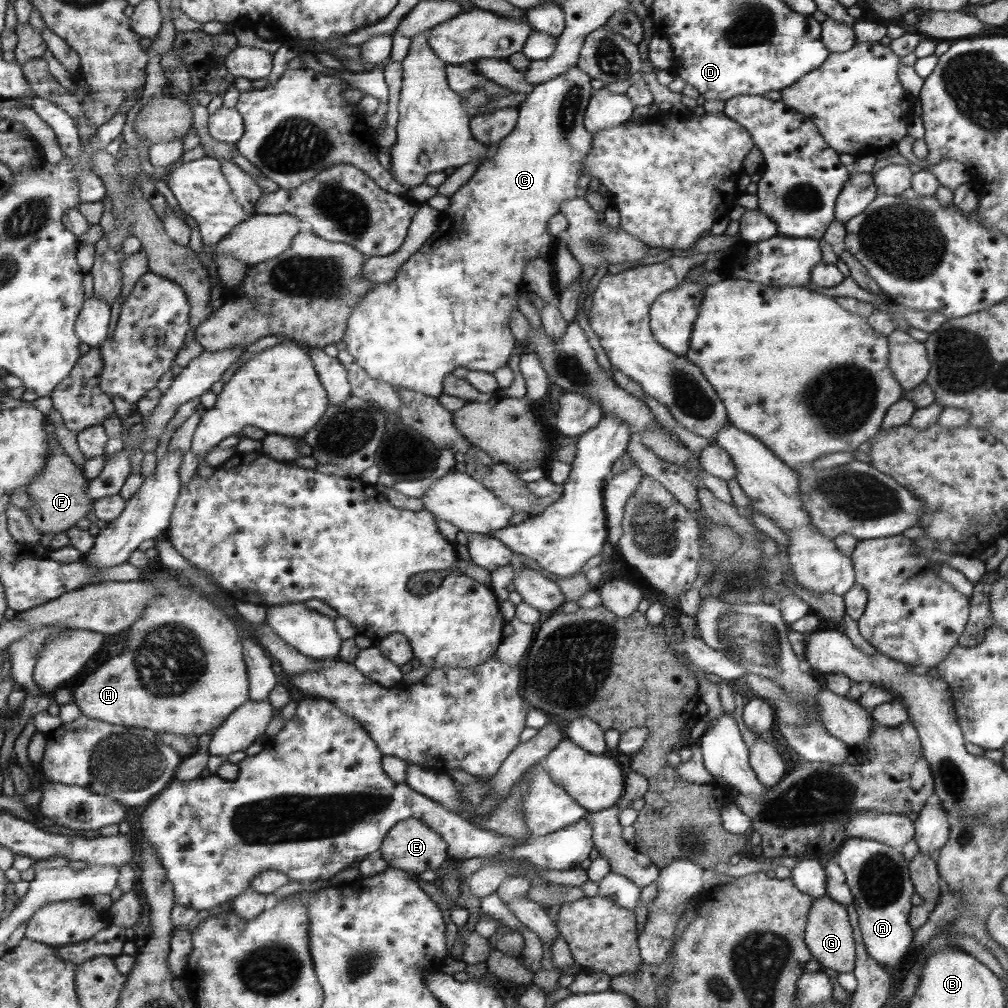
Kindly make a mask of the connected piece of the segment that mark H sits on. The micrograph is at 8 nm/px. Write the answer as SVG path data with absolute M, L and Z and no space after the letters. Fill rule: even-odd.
M163 569L163 573L165 574L161 579L155 575L144 577L143 581L149 583L158 594L148 602L148 606L142 610L142 613L135 619L135 624L131 626L131 631L127 638L127 644L129 644L129 646L125 648L125 652L121 652L121 654L111 658L107 664L103 664L103 666L100 666L94 673L87 676L82 684L74 688L74 692L69 691L65 686L57 688L53 694L60 707L75 700L81 707L82 714L91 717L93 720L103 720L107 721L109 724L116 724L119 726L151 729L151 732L154 732L163 738L166 734L191 735L194 737L208 733L209 731L213 732L217 727L221 726L227 718L227 715L230 715L231 712L237 710L241 704L247 702L248 678L243 660L242 642L238 635L238 628L221 608L217 608L207 602L204 597L201 597L199 594L192 591L191 587L184 584L174 573L169 572L167 569Z

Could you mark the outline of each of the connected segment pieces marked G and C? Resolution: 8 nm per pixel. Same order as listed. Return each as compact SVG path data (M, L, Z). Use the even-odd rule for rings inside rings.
M819 896L811 904L805 926L805 943L810 949L810 956L823 968L831 968L835 972L846 973L854 970L854 939L846 908L830 897Z
M573 69L542 82L535 84L532 91L525 97L524 101L516 106L518 114L515 126L509 131L506 137L503 137L493 148L489 159L479 164L475 172L461 185L453 194L447 197L449 206L444 212L439 212L438 223L425 241L423 241L416 251L413 251L406 259L402 260L399 272L395 274L395 278L391 282L385 284L375 284L371 287L371 292L367 292L363 296L363 300L359 300L359 304L355 306L355 310L351 312L351 316L347 319L346 335L342 341L347 347L347 352L353 356L355 364L365 369L367 376L374 377L375 380L381 380L385 384L395 388L408 388L411 392L418 392L425 396L438 398L441 392L441 382L446 374L451 373L454 368L461 367L477 372L492 373L499 366L505 365L507 356L513 348L513 336L509 332L509 316L511 312L517 309L517 295L521 290L519 284L525 281L525 277L521 272L526 268L527 263L536 258L548 259L557 239L550 235L549 220L555 213L560 212L560 204L566 200L578 197L578 178L582 173L582 161L586 158L587 153L591 150L593 136L586 131L586 127L582 123L585 116L586 106L589 103L593 89L589 86L590 78L583 70Z

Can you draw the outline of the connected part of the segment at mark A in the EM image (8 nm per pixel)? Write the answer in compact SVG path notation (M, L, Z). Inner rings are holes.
M847 838L835 857L853 898L866 951L882 966L897 966L911 942L909 910L914 884L907 874L910 861L890 845L858 838Z

